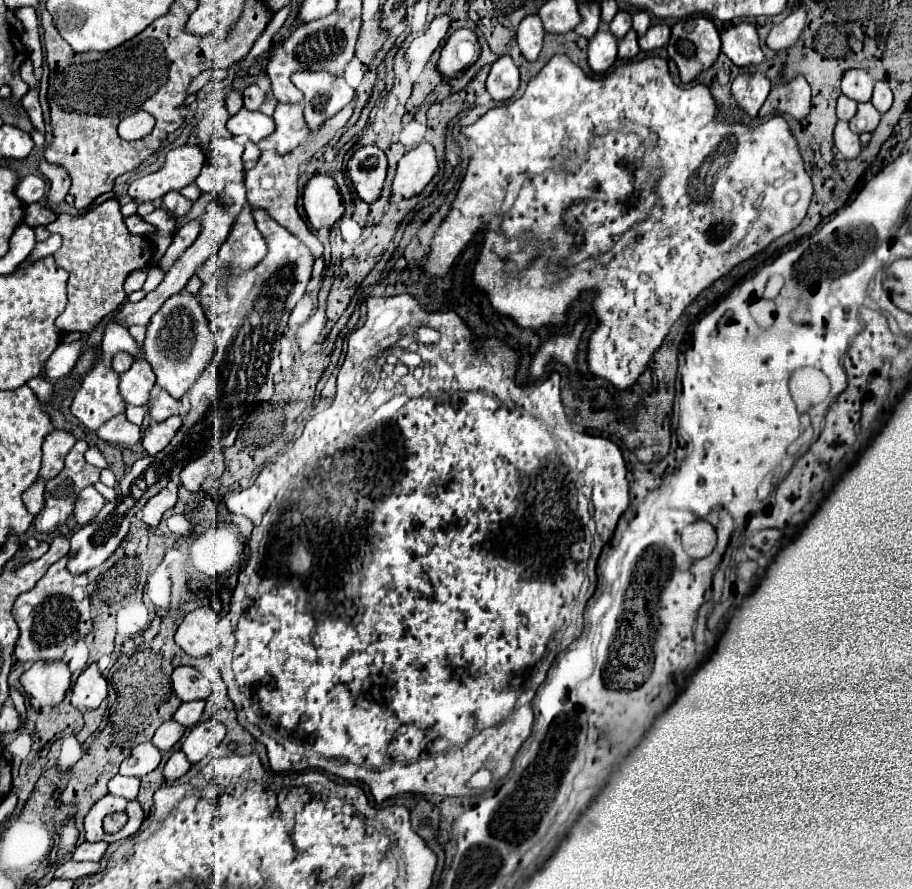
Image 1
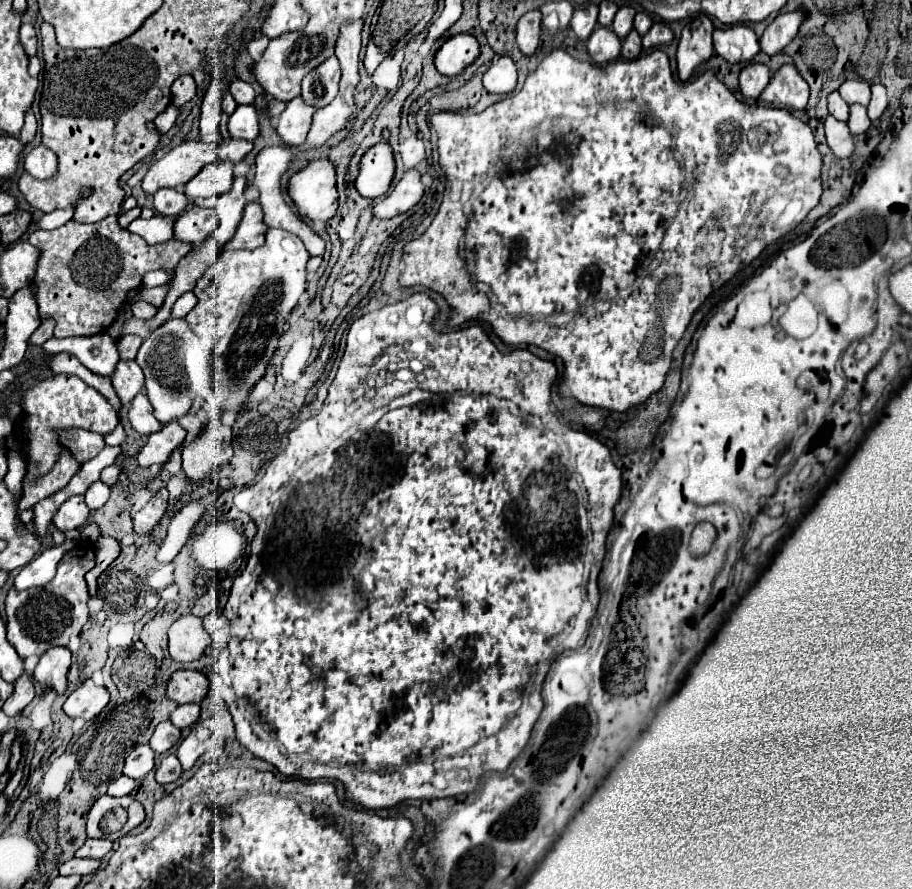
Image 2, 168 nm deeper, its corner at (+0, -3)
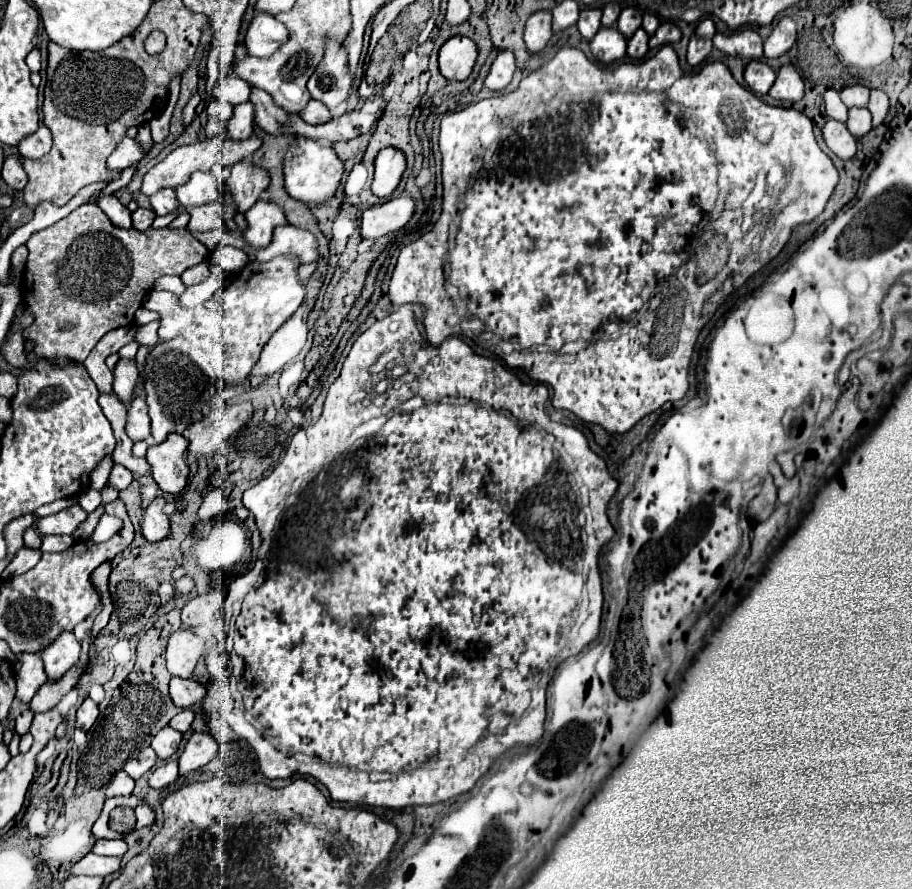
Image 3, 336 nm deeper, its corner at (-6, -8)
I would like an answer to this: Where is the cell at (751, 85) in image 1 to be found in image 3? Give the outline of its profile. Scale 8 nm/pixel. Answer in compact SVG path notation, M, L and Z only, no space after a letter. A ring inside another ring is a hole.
M753 60L745 68L745 82L755 94L767 94L775 82L775 72L759 60Z

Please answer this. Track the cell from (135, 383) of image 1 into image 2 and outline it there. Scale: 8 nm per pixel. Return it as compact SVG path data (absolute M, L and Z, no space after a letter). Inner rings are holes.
M119 361L111 375L111 383L123 407L127 407L133 401L133 395L137 395L145 385L143 371L135 361Z

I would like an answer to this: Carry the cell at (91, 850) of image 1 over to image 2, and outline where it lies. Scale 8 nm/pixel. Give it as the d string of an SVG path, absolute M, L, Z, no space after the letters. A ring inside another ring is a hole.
M87 839L75 853L75 857L93 857L103 859L111 851L113 843L109 839Z

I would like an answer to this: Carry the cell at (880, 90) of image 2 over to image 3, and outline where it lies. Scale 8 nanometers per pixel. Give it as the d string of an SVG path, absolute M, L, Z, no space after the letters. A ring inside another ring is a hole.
M871 90L871 100L869 100L867 108L873 114L873 126L879 126L885 120L887 112L889 112L889 98L887 98L887 94L881 92L881 90Z

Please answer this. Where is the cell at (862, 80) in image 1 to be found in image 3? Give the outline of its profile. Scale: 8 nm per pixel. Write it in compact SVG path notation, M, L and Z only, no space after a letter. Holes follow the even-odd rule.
M853 84L843 88L841 92L841 100L851 108L851 106L867 106L869 102L869 88L861 86L861 84Z

